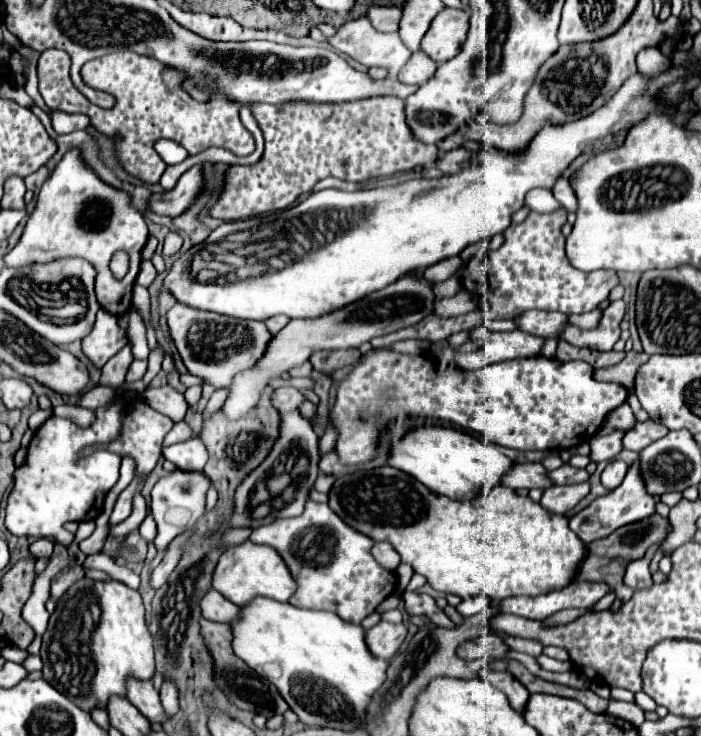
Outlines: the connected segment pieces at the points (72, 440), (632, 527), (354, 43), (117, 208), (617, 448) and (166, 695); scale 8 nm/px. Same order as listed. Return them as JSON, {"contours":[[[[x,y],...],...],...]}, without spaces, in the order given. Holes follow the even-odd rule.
{"contours":[[[[123,384],[117,394],[115,400],[97,408],[95,410],[95,420],[91,426],[83,428],[77,426],[75,422],[67,420],[67,418],[57,418],[51,416],[33,436],[29,448],[27,448],[27,462],[15,470],[15,486],[13,492],[9,496],[7,502],[7,518],[5,518],[5,526],[11,534],[15,536],[31,536],[31,538],[53,538],[55,542],[63,544],[63,546],[71,546],[75,534],[71,534],[69,530],[63,528],[65,522],[81,522],[81,520],[95,520],[101,514],[103,508],[103,500],[105,500],[105,492],[109,492],[117,480],[119,480],[119,456],[111,454],[109,450],[95,450],[91,456],[83,456],[81,452],[87,446],[103,446],[103,444],[111,444],[113,440],[117,440],[121,436],[121,426],[123,426],[123,396],[127,396],[129,392],[129,384]]],[[[651,514],[645,520],[639,522],[631,522],[625,524],[621,528],[617,528],[615,532],[611,532],[605,538],[599,538],[591,544],[587,544],[589,554],[587,554],[587,562],[583,562],[583,580],[591,580],[591,582],[607,582],[609,586],[619,586],[615,588],[615,594],[619,600],[627,602],[633,596],[633,590],[627,586],[621,586],[621,580],[625,576],[625,568],[631,560],[637,560],[641,556],[645,556],[645,552],[649,550],[649,546],[661,542],[667,534],[669,534],[669,520],[663,518],[661,514]]],[[[357,18],[351,20],[343,26],[337,28],[337,34],[333,38],[329,38],[329,44],[337,50],[343,52],[347,56],[351,56],[353,60],[357,60],[359,64],[367,66],[367,68],[385,68],[387,70],[387,78],[395,80],[399,70],[409,62],[409,58],[413,56],[413,52],[401,42],[399,34],[383,34],[383,32],[375,32],[375,28],[371,26],[369,18]]],[[[71,148],[45,180],[37,196],[35,210],[31,212],[17,246],[5,254],[5,264],[25,266],[65,256],[87,258],[97,268],[95,292],[101,308],[121,316],[131,308],[131,290],[139,272],[141,250],[147,236],[149,232],[143,212],[133,204],[133,196],[101,180],[99,174],[83,160],[81,150]],[[119,250],[129,254],[129,272],[121,280],[117,280],[109,270],[109,262]]],[[[613,432],[609,436],[595,436],[591,444],[591,462],[601,462],[601,460],[613,460],[621,452],[621,438],[623,432]]],[[[163,680],[161,684],[161,700],[167,710],[167,714],[175,714],[179,710],[179,688],[173,684],[173,680]]]]}

